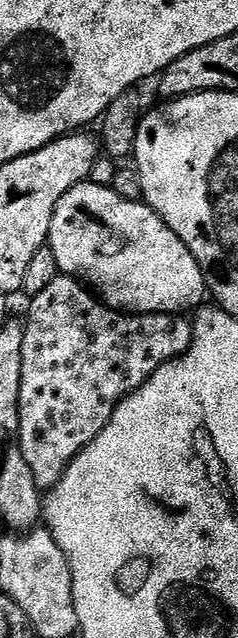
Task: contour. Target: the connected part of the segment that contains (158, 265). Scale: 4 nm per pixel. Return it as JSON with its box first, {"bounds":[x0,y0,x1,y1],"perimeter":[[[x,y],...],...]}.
{"bounds":[47,184,206,314],"perimeter":[[[76,184],[65,195],[63,203],[55,206],[47,247],[55,254],[55,262],[59,262],[59,273],[81,281],[110,308],[116,308],[122,314],[185,314],[188,313],[188,308],[196,310],[206,303],[205,276],[191,250],[183,246],[181,239],[148,204],[119,197],[112,187],[104,184]]]}

